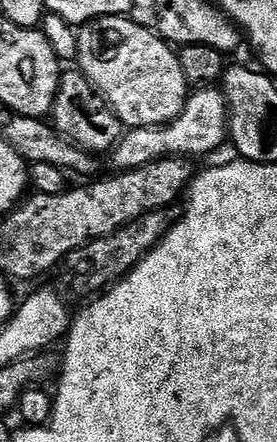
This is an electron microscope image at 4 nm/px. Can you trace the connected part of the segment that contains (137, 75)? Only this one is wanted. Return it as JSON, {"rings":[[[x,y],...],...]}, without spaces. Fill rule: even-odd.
{"rings":[[[106,16],[79,27],[76,62],[108,101],[125,127],[165,126],[179,116],[188,102],[190,88],[182,76],[179,53],[160,35],[129,18]]]}

